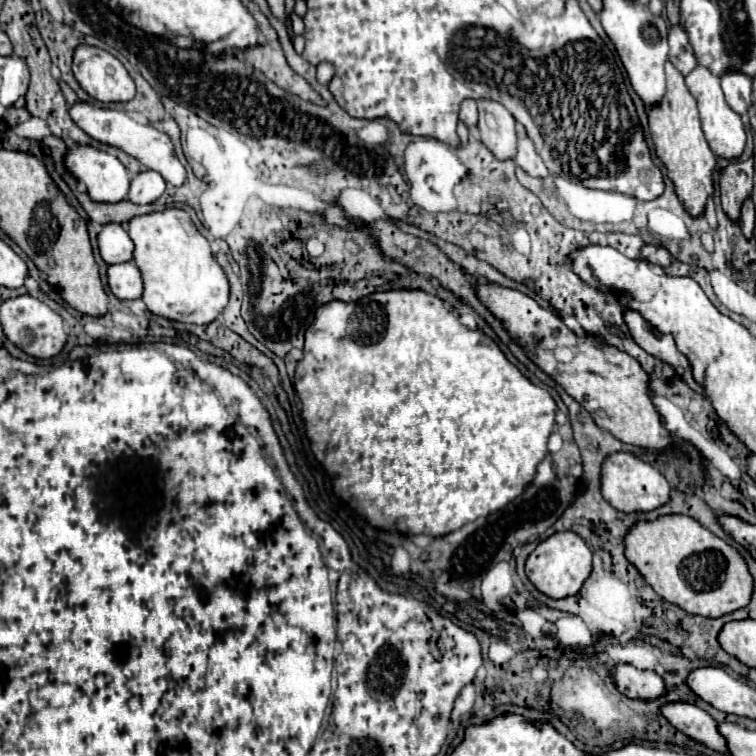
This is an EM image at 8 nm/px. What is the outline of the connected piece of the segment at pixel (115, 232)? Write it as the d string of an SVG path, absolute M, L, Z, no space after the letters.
M120 224L102 226L102 232L98 234L98 246L106 264L130 262L134 254L134 242L128 238L126 228Z

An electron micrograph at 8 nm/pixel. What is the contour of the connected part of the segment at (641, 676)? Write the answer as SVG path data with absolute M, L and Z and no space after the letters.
M616 664L610 670L616 688L628 698L658 698L664 694L664 682L654 670L640 670L632 664Z

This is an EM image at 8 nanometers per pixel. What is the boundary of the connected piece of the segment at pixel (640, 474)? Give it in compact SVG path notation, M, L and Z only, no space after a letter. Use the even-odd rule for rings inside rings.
M630 452L610 454L602 464L602 496L620 512L652 512L670 502L670 492L672 488L660 470Z

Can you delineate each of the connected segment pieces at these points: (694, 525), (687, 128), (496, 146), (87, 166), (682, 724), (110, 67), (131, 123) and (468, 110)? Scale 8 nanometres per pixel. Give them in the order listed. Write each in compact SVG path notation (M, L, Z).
M682 514L660 516L654 522L638 522L626 534L626 558L646 582L668 602L706 618L720 618L744 608L754 592L754 578L742 554L714 536L698 520Z
M666 62L666 94L664 98L648 110L648 120L650 120L650 132L654 140L656 154L668 168L668 176L672 178L676 186L678 198L684 202L686 210L690 216L700 216L706 206L706 198L714 192L712 184L712 170L716 166L716 156L712 154L704 132L700 128L700 118L696 110L696 100L692 98L690 90L686 88L684 76L672 66L672 62Z
M502 106L502 124L478 124L482 142L500 160L512 158L516 154L516 120Z
M92 146L68 148L66 168L86 184L88 196L94 202L116 204L128 198L128 186L132 178L126 166L108 152Z
M666 702L660 706L662 716L680 732L690 736L692 740L712 748L712 750L724 750L726 752L726 742L718 734L718 724L716 720L706 714L702 708L690 702Z
M80 44L74 52L72 70L82 90L100 102L130 102L136 96L128 70L106 50Z
M76 102L70 106L70 118L94 140L102 142L102 144L110 144L116 146L124 152L128 152L130 156L138 158L148 170L156 170L162 174L162 178L172 184L172 186L182 186L186 182L186 168L180 164L180 160L176 158L174 152L174 144L172 140L158 132L154 126L144 124L134 120L132 116L128 116L126 112L118 112L118 110L104 110L104 108L94 108L86 102Z
M466 98L462 104L460 104L460 112L458 112L460 120L470 128L478 122L478 112L476 112L476 102L472 98Z

